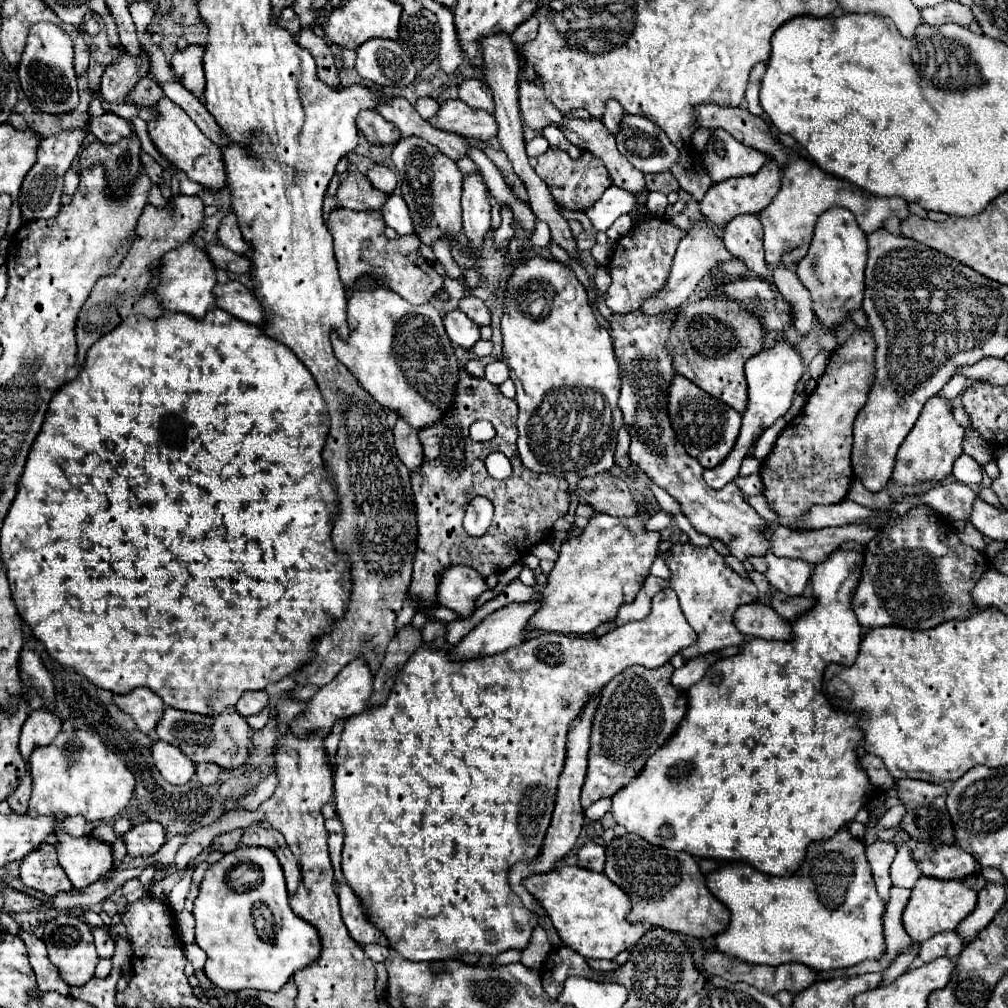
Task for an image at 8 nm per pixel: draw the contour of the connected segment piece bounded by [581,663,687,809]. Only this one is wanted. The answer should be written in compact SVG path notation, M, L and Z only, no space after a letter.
M665 663L657 669L635 665L613 677L603 687L599 707L591 725L589 767L585 785L581 789L583 809L599 799L613 797L619 789L623 789L681 723L687 711L687 699L669 683L671 673L671 663Z

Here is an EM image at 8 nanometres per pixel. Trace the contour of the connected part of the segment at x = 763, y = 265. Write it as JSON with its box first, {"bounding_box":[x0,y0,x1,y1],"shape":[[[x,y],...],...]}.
{"bounding_box":[723,215,769,277],"shape":[[[737,215],[723,229],[725,247],[745,261],[745,265],[757,275],[767,277],[769,267],[763,253],[763,227],[757,215]]]}

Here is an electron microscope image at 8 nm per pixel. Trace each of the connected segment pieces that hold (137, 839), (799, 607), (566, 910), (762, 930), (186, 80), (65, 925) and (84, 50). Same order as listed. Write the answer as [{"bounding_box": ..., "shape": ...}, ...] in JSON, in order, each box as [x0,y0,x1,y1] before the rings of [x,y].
[{"bounding_box":[121,821,165,857],"shape":[[[147,821],[131,827],[127,835],[121,837],[127,845],[127,855],[129,857],[149,857],[159,851],[159,847],[165,843],[165,831],[161,823]]]},{"bounding_box":[771,591,813,621],"shape":[[[773,591],[771,595],[771,607],[777,611],[777,615],[781,615],[787,621],[805,613],[807,609],[811,609],[811,605],[813,605],[811,597],[789,597],[783,595],[781,591]]]},{"bounding_box":[523,865,645,959],"shape":[[[563,865],[549,873],[531,873],[523,883],[543,905],[561,941],[587,959],[613,959],[623,949],[633,947],[645,933],[643,923],[629,923],[625,919],[631,903],[605,873]]]},{"bounding_box":[705,829,885,971],"shape":[[[839,829],[827,841],[813,841],[795,875],[763,875],[761,871],[743,861],[733,861],[707,873],[705,879],[709,891],[731,911],[729,927],[713,937],[715,947],[725,955],[753,965],[775,967],[793,961],[803,963],[815,971],[829,971],[845,969],[865,959],[879,959],[885,953],[881,921],[885,905],[877,895],[873,875],[865,857],[865,845],[855,839],[849,829]]]},{"bounding_box":[171,45,205,97],"shape":[[[189,45],[185,49],[177,49],[171,57],[171,69],[181,79],[185,89],[189,89],[193,95],[201,97],[205,89],[205,77],[203,77],[203,47]]]},{"bounding_box":[43,915,99,985],"shape":[[[63,915],[57,917],[53,921],[49,921],[45,925],[45,933],[43,933],[43,941],[47,945],[49,951],[49,959],[55,967],[59,967],[61,977],[69,983],[69,985],[85,985],[93,973],[95,973],[95,965],[99,961],[97,951],[95,951],[95,943],[93,943],[93,933],[91,927],[81,921],[79,917],[71,917],[71,915]]]},{"bounding_box":[67,25,89,75],"shape":[[[67,25],[67,33],[71,35],[73,43],[75,43],[75,57],[73,57],[73,69],[77,75],[83,75],[87,71],[87,65],[89,65],[89,47],[87,43],[83,41],[81,33],[77,27],[73,25]]]}]

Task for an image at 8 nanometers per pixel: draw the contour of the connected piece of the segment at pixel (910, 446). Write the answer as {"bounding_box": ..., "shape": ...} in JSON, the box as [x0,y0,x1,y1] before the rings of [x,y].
{"bounding_box":[893,395,963,485],"shape":[[[933,395],[923,407],[915,427],[899,447],[897,463],[893,471],[893,481],[901,485],[913,485],[919,481],[939,481],[953,471],[955,459],[963,453],[963,427],[953,419],[953,403],[941,395]]]}

